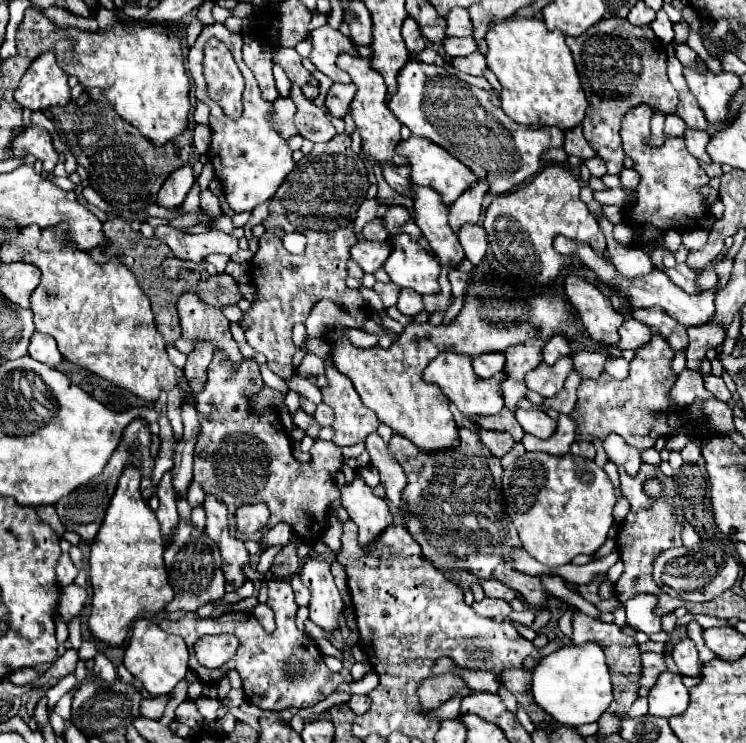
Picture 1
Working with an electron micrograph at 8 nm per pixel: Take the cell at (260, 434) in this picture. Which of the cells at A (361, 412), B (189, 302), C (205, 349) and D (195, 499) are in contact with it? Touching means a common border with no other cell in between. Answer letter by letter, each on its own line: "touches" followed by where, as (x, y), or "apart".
A: touches (336, 444)
B: touches (227, 357)
C: touches (207, 372)
D: touches (200, 486)

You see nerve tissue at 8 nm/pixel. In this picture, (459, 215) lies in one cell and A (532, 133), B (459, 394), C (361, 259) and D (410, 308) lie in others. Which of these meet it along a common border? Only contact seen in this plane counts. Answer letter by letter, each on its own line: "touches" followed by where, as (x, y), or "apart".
A: touches (484, 181)
B: apart
C: apart
D: apart

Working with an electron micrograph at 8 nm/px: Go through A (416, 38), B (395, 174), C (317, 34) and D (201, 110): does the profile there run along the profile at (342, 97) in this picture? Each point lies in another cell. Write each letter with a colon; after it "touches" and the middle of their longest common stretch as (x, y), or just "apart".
A: apart
B: apart
C: touches (342, 82)
D: apart

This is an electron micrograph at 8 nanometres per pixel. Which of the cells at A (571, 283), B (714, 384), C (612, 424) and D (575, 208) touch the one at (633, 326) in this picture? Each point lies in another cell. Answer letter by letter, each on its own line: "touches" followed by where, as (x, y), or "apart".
A: touches (618, 333)
B: apart
C: touches (644, 343)
D: apart

